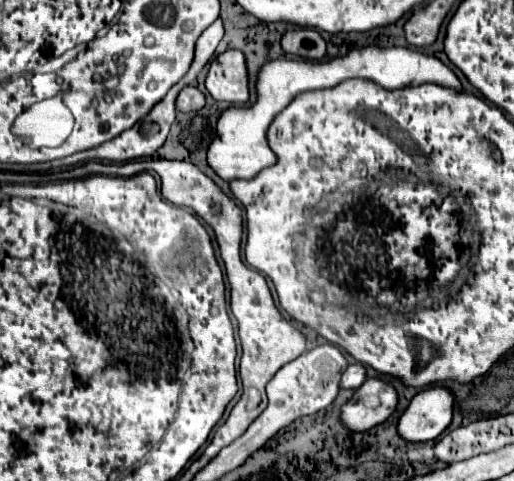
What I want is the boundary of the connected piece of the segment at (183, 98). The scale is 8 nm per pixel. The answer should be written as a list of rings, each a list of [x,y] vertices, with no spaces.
[[[187,86],[179,92],[177,106],[179,106],[179,112],[197,112],[205,106],[205,94],[195,86]]]

